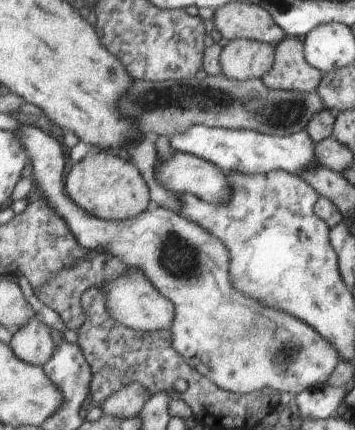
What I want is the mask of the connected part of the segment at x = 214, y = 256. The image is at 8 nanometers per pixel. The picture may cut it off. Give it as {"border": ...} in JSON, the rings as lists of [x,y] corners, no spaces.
{"border":[[[22,124],[16,135],[29,153],[29,162],[34,168],[31,177],[34,177],[37,183],[39,195],[42,192],[47,201],[53,205],[53,209],[61,217],[65,217],[65,221],[69,223],[69,229],[73,231],[80,245],[83,245],[88,252],[103,247],[107,254],[115,255],[129,267],[143,269],[145,275],[153,281],[153,285],[160,290],[161,295],[175,303],[176,317],[171,325],[172,345],[189,365],[218,387],[237,394],[249,394],[268,389],[296,396],[306,390],[319,389],[326,384],[339,361],[337,351],[323,335],[316,333],[301,319],[271,307],[261,307],[257,301],[235,291],[231,285],[232,254],[221,239],[217,239],[213,233],[209,233],[201,225],[188,221],[178,213],[158,207],[156,204],[153,204],[148,212],[141,213],[141,216],[123,221],[109,221],[89,214],[66,193],[65,167],[67,163],[65,163],[65,151],[60,141],[33,125]]]}

